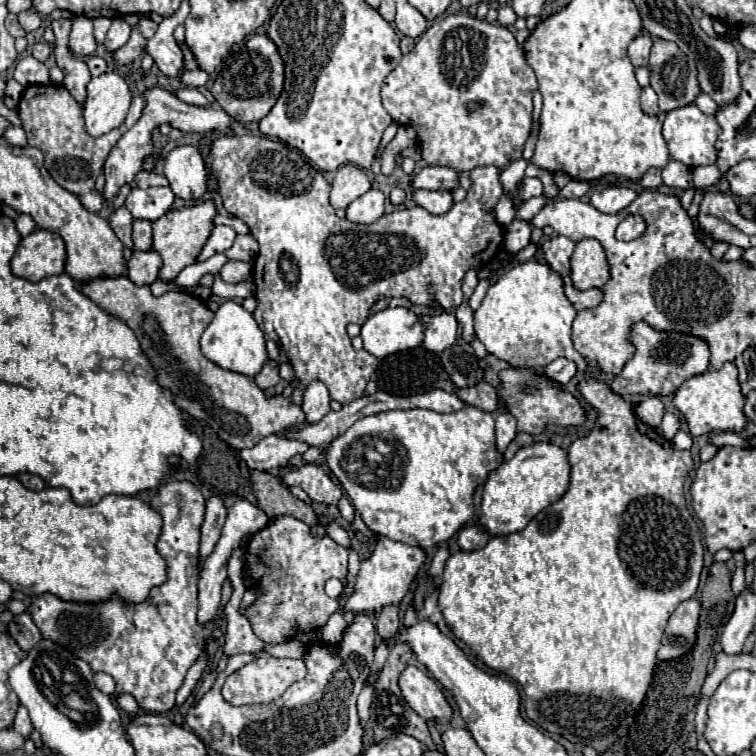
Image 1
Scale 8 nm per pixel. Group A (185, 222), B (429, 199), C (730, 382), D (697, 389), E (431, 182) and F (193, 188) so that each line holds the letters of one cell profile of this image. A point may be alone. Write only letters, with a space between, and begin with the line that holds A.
A
B
C D
E
F

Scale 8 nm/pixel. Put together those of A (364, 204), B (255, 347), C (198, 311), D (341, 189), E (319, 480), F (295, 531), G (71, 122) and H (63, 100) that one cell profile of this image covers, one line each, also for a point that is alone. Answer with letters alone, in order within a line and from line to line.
A
B
C
D
E
F
G H

